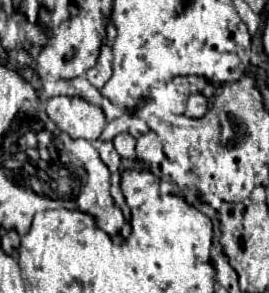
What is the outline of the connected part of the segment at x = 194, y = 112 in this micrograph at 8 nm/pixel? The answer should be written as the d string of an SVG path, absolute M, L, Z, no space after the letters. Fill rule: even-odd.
M190 94L188 102L186 102L186 110L184 116L186 118L200 118L208 112L208 100L202 94Z

